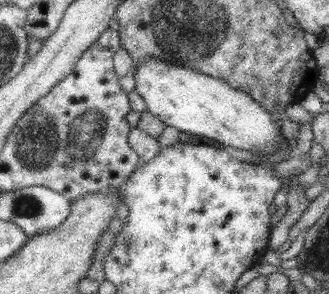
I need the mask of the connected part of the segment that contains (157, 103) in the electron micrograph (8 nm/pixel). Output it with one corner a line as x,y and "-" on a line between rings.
157,60
141,62
141,65
136,66
133,70
133,79
134,90
144,100
145,110
157,117
165,126
172,126
174,129
190,133
190,135
214,139
222,147
228,145
228,147
236,149
245,149
251,154
263,155
264,157
268,153
272,153
276,145
284,143
277,117
262,108
258,102
248,96
248,93
234,89
224,80
204,75
196,69
171,65

